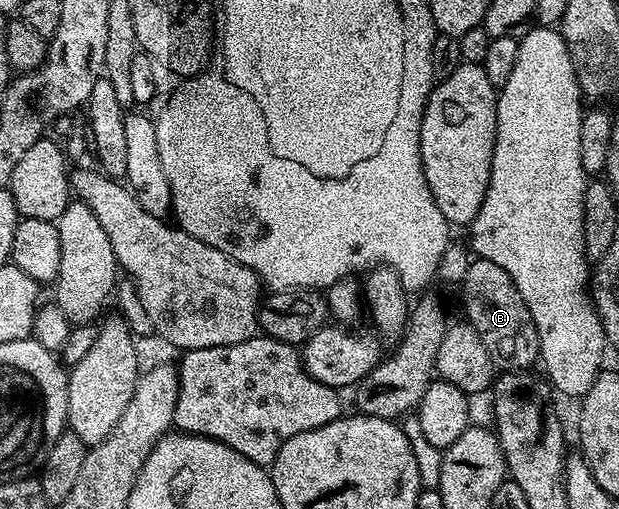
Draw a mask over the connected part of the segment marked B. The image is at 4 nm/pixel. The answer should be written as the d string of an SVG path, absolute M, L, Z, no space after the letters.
M476 257L469 264L461 291L466 321L477 328L477 336L481 336L491 363L503 372L530 371L534 367L531 365L540 361L539 337L533 316L529 316L529 308L525 308L525 300L521 300L521 292L517 292L517 284L513 284L509 272L493 264L493 260Z

